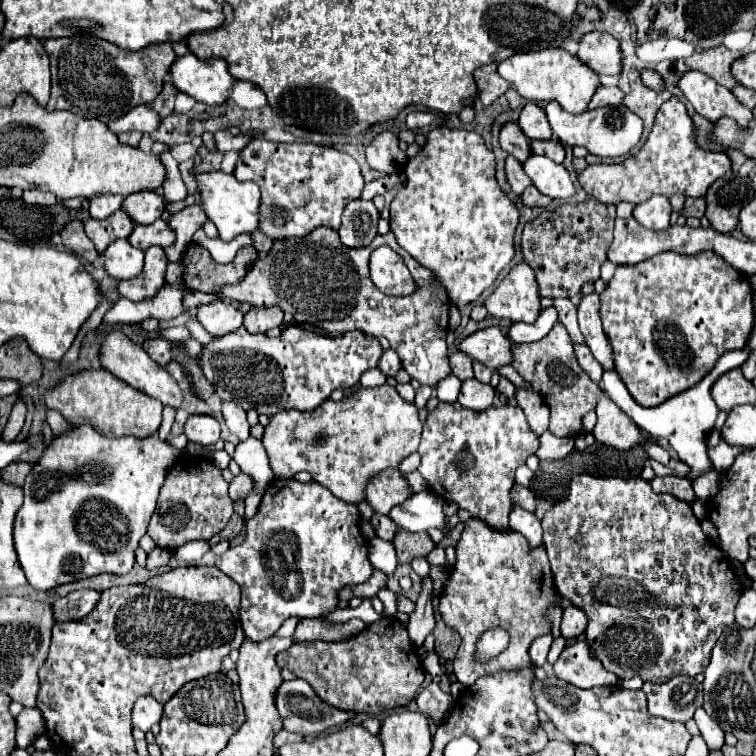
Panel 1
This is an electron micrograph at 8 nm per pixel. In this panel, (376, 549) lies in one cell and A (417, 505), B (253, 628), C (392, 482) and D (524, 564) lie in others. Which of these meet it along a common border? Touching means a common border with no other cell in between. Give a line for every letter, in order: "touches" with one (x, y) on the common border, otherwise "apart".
A: apart
B: touches (368, 555)
C: apart
D: apart

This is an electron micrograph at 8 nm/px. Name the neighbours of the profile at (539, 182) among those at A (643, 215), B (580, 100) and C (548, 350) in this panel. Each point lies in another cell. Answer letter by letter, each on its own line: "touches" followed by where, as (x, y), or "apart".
A: apart
B: apart
C: apart

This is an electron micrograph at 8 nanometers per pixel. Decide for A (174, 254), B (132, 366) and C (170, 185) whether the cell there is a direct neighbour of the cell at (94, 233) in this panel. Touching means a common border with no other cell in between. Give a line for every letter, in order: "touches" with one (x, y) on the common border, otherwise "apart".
A: apart
B: apart
C: apart

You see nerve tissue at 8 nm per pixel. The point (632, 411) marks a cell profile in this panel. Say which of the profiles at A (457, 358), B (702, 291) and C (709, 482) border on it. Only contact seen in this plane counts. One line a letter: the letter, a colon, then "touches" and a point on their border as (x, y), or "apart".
A: apart
B: touches (676, 394)
C: touches (701, 474)

